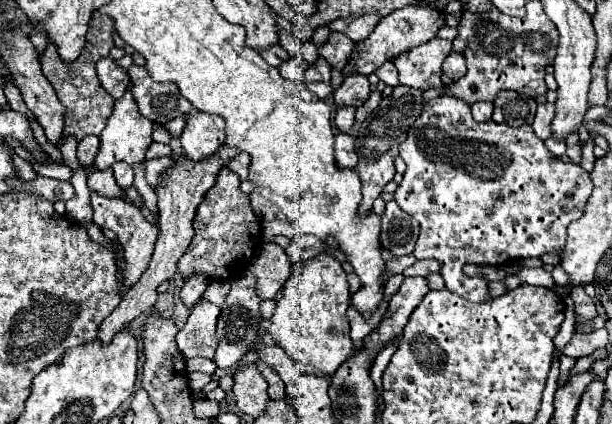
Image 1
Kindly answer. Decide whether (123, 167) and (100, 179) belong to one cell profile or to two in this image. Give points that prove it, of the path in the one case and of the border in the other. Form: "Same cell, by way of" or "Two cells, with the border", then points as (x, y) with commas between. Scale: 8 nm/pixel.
Two cells, with the border (112, 168), (117, 184), (123, 189)

